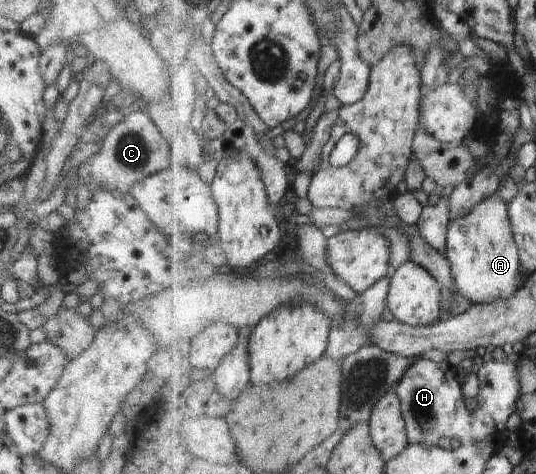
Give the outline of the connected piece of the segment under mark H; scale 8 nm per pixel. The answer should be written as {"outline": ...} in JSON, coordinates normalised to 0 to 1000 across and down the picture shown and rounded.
{"outline":[[[800,753],[776,757],[767,781],[752,795],[741,829],[750,842],[767,937],[823,943],[828,922],[858,928],[879,895],[879,869],[869,850],[868,812],[856,808],[849,772],[836,757],[808,762]]]}

